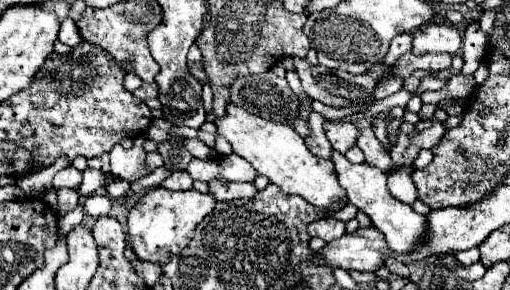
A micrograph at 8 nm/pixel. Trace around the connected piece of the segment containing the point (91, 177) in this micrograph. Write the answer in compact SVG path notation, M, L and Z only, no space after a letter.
M87 167L83 171L83 183L79 185L79 195L85 199L85 197L91 197L95 191L99 191L107 181L115 181L117 177L113 173L103 173L99 169L91 169Z

